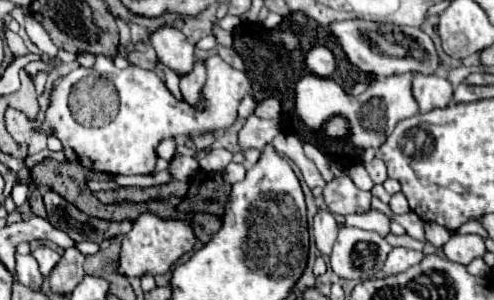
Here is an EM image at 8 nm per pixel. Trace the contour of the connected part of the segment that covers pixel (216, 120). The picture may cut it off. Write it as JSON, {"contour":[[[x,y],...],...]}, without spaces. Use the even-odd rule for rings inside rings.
{"contour":[[[97,55],[95,60],[92,68],[78,67],[55,82],[40,131],[52,131],[52,135],[58,137],[64,147],[74,149],[84,167],[108,175],[148,175],[156,167],[156,147],[162,139],[182,133],[196,137],[202,135],[202,131],[222,131],[230,127],[236,121],[236,109],[242,97],[252,90],[250,79],[242,71],[236,71],[218,55],[210,55],[205,61],[207,78],[202,89],[206,105],[202,111],[198,111],[186,101],[176,101],[154,71],[134,65],[116,69],[114,62],[103,55]],[[96,91],[104,97],[94,95]],[[104,121],[110,123],[104,125]]]}

